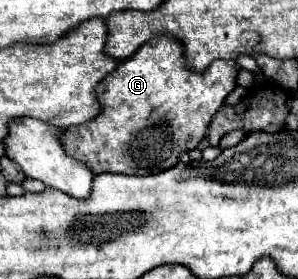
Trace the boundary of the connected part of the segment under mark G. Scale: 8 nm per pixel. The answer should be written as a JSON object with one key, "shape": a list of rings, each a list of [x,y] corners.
{"shape":[[[154,36],[140,46],[128,60],[118,64],[94,90],[102,112],[86,124],[66,128],[62,132],[62,144],[66,154],[74,160],[82,160],[94,174],[114,172],[114,174],[136,174],[148,176],[172,168],[182,152],[198,148],[200,140],[206,136],[212,116],[224,104],[224,98],[236,88],[238,66],[228,60],[216,60],[210,64],[206,74],[192,72],[184,66],[182,44],[170,36]]]}

